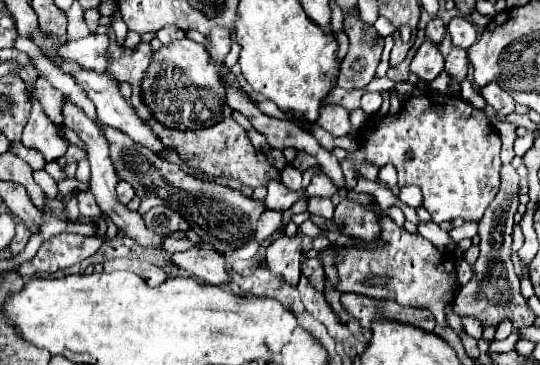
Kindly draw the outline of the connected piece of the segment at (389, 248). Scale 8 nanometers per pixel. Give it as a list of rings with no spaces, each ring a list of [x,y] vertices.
[[[380,214],[378,226],[380,226],[378,242],[384,242],[384,246],[360,248],[358,244],[354,246],[330,244],[326,250],[318,252],[316,258],[320,262],[326,256],[334,258],[338,270],[338,282],[334,288],[338,292],[356,292],[368,298],[394,300],[400,306],[430,310],[438,326],[446,328],[448,326],[446,308],[454,302],[458,290],[456,258],[448,252],[438,250],[432,242],[428,242],[420,234],[410,234],[386,214]]]

